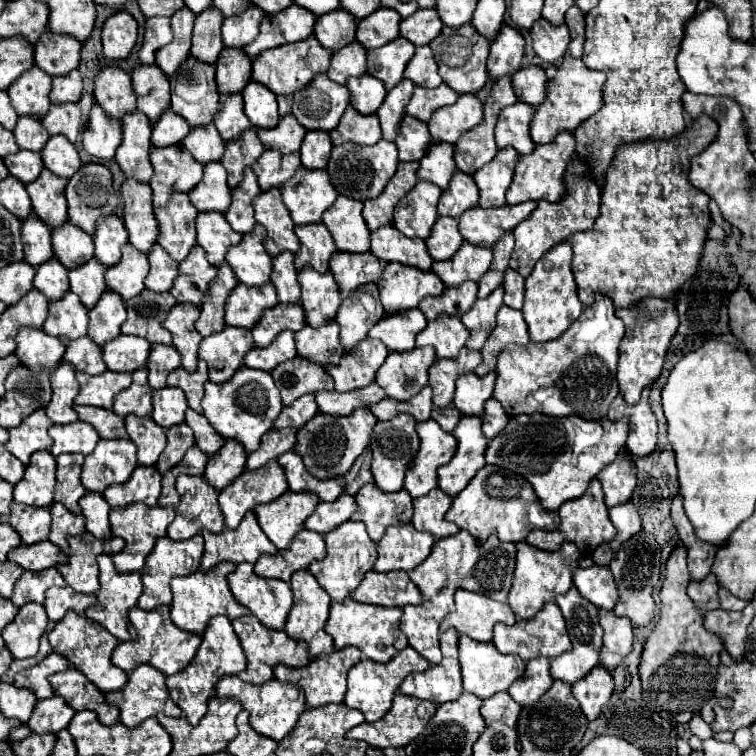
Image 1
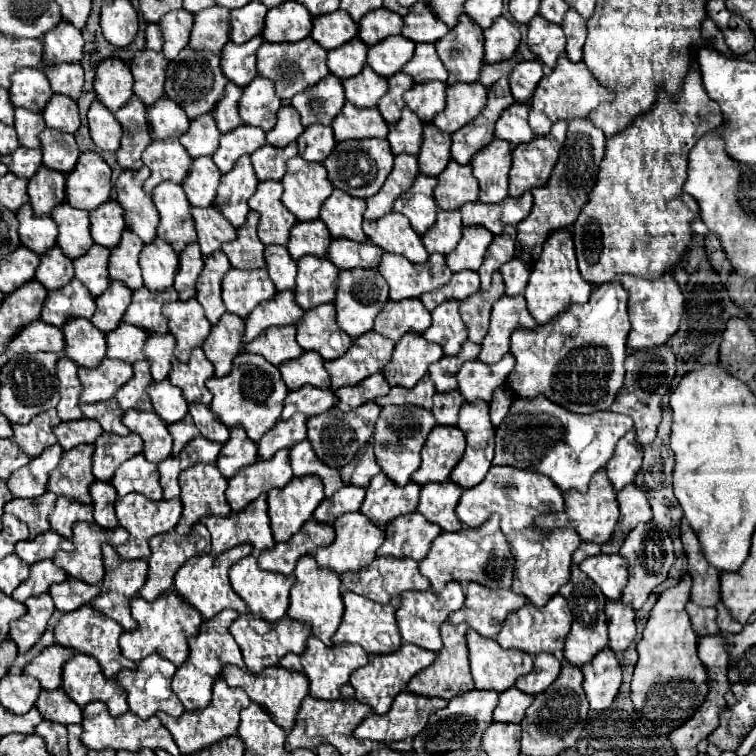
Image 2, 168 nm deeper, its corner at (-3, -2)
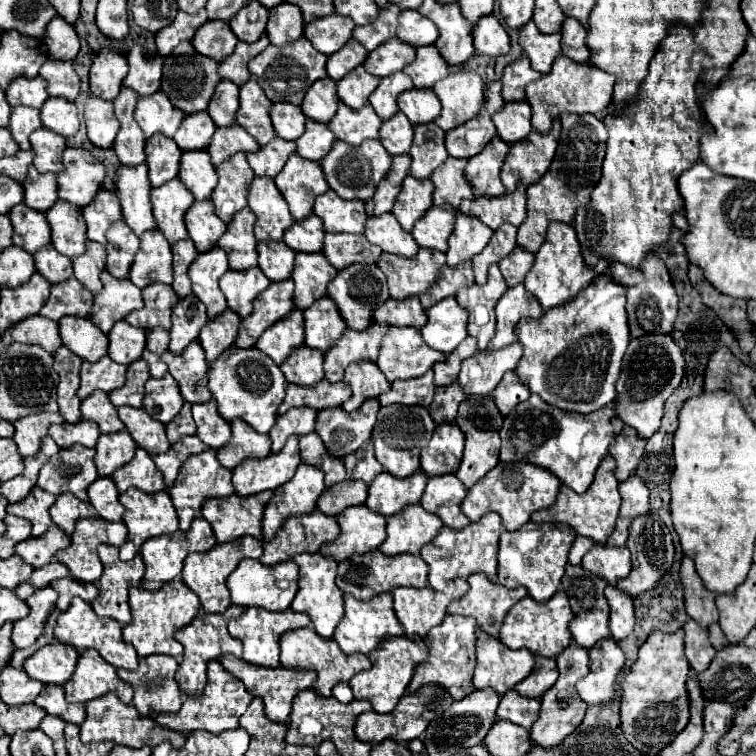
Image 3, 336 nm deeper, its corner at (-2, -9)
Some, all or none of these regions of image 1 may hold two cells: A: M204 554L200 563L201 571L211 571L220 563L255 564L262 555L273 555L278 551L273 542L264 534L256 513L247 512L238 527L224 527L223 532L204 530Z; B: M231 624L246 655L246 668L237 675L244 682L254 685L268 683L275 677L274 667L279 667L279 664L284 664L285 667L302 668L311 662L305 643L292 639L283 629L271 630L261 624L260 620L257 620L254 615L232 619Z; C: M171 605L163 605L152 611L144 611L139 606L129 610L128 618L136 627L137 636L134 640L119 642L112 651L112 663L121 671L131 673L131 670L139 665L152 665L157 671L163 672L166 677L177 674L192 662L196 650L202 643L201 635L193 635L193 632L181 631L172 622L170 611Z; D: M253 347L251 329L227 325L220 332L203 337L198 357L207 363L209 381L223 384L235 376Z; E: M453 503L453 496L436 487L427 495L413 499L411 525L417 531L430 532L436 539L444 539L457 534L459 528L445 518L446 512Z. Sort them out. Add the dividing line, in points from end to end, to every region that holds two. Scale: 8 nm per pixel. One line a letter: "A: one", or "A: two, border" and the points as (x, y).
A: one
B: one
C: one
D: one
E: one

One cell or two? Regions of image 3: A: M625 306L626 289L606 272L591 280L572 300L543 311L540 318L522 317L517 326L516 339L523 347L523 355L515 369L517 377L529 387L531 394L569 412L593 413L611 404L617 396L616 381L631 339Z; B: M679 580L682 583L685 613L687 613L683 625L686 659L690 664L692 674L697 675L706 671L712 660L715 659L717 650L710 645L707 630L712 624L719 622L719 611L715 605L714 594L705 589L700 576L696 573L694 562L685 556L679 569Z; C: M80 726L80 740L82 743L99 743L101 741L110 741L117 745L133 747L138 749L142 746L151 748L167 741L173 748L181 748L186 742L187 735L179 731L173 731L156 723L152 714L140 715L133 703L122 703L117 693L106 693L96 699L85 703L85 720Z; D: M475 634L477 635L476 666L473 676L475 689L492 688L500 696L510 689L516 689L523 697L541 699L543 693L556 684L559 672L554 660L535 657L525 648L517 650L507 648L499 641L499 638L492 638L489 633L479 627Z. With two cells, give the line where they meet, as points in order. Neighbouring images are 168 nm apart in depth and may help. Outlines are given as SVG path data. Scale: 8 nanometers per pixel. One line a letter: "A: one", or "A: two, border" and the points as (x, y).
A: one
B: two, border (686, 618), (689, 617), (707, 629)
C: one
D: two, border (536, 657), (534, 666), (514, 688)

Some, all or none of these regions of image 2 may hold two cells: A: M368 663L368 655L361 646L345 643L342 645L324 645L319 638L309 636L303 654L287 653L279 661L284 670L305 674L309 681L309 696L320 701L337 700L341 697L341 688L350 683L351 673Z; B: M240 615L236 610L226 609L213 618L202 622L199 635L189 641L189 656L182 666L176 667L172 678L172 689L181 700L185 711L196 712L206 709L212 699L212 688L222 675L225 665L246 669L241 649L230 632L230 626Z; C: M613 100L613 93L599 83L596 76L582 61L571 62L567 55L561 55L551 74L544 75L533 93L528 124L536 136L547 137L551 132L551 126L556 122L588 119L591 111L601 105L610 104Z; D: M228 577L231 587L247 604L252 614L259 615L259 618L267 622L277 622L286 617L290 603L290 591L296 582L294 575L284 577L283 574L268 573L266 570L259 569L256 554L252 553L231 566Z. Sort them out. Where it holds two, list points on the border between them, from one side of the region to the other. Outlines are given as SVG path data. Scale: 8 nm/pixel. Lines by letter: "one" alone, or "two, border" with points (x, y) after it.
A: one
B: one
C: one
D: one

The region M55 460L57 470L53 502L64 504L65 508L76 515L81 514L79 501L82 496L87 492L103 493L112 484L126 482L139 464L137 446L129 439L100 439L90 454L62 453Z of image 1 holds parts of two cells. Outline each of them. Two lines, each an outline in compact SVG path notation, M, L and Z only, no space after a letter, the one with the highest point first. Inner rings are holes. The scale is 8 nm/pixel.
M100 439L94 451L85 455L81 484L87 492L103 493L112 484L124 483L139 462L137 446L129 439Z
M62 453L55 457L57 462L56 487L53 502L64 504L73 514L81 514L80 498L87 494L81 484L81 468L85 455Z

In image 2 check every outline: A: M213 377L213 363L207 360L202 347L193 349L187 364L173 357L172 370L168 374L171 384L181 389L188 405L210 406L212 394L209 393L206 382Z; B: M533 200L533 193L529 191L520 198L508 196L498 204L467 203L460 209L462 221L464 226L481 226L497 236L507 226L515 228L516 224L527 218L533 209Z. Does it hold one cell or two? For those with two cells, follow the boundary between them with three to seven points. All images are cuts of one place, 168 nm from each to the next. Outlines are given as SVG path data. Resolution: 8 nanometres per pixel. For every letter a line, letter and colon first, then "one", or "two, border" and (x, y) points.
A: one
B: one

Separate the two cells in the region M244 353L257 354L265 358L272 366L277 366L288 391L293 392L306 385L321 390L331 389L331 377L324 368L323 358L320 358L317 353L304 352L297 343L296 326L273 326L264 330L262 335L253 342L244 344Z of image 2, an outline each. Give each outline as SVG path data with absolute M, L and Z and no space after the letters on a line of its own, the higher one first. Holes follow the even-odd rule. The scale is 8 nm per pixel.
M296 326L270 327L253 342L244 344L244 353L257 354L277 367L283 362L299 358L303 351L297 343Z
M303 351L299 358L283 362L278 369L288 391L293 392L306 385L321 390L331 389L331 377L324 368L323 358L317 353Z

